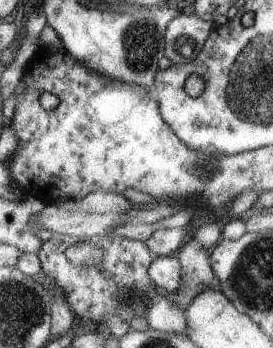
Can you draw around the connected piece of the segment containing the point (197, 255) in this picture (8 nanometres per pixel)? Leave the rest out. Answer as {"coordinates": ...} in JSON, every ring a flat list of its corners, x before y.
{"coordinates":[[189,236,177,253,182,265,181,289,167,294,170,302,187,309,202,291,211,287,218,288,219,282,211,265,210,255,209,250]]}

